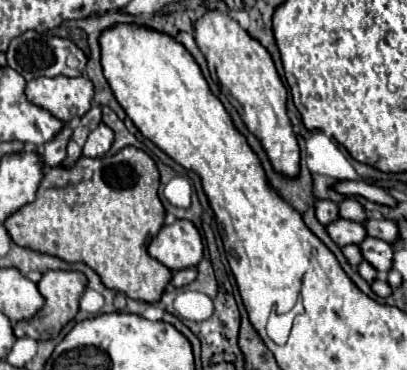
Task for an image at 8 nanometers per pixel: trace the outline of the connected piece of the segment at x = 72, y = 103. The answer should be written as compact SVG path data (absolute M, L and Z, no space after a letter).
M33 78L25 86L25 96L33 106L39 106L57 120L69 122L89 112L93 100L93 84L89 78Z

